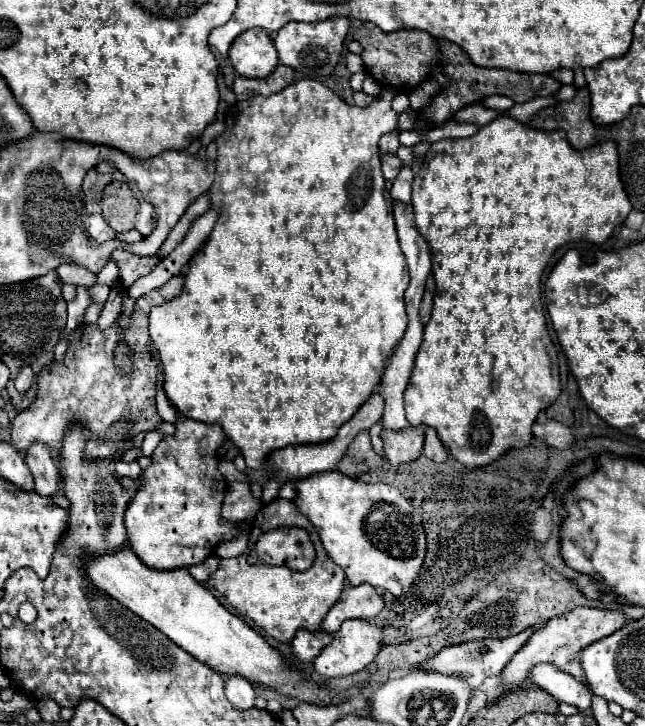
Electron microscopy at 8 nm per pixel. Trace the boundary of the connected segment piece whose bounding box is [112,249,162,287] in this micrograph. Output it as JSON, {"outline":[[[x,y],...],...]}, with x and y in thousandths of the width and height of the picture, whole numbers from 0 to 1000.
{"outline":[[[183,343],[174,348],[174,357],[183,362],[186,368],[186,379],[189,379],[189,393],[192,395],[202,395],[211,384],[229,379],[248,360],[248,348],[242,351],[211,351],[211,348],[202,348],[202,346],[192,346],[192,343]]]}

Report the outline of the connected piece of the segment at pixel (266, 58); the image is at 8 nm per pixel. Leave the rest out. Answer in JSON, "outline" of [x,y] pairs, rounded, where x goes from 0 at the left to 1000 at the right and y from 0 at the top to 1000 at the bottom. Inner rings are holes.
{"outline":[[[384,40],[360,56],[353,81],[372,106],[412,106],[431,90],[431,73],[412,43]]]}

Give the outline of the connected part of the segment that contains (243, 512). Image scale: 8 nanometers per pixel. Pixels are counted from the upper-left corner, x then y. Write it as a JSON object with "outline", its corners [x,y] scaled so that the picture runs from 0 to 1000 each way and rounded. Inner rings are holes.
{"outline":[[[363,663],[347,685],[344,709],[347,715],[360,715],[363,720],[394,712],[406,698],[403,687],[394,687],[388,679],[388,663]]]}

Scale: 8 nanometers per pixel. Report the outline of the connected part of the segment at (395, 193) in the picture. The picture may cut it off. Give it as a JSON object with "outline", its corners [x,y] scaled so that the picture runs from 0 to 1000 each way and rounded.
{"outline":[[[623,230],[620,241],[614,244],[608,260],[605,260],[605,271],[608,277],[617,277],[617,280],[626,280],[626,282],[636,282],[636,258],[639,258],[639,233],[636,230]]]}

